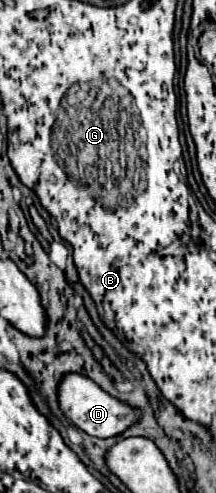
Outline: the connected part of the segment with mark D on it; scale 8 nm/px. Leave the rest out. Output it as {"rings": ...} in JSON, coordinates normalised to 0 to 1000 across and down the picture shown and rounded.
{"rings":[[[310,761],[282,773],[273,822],[356,870],[394,874],[421,886],[458,886],[458,890],[542,886],[560,878],[579,878],[597,866],[616,866],[625,858],[644,858],[644,850],[653,850],[653,834],[634,826],[606,826],[606,822],[514,805],[458,781],[440,781],[421,769],[384,765],[384,761]]]}

